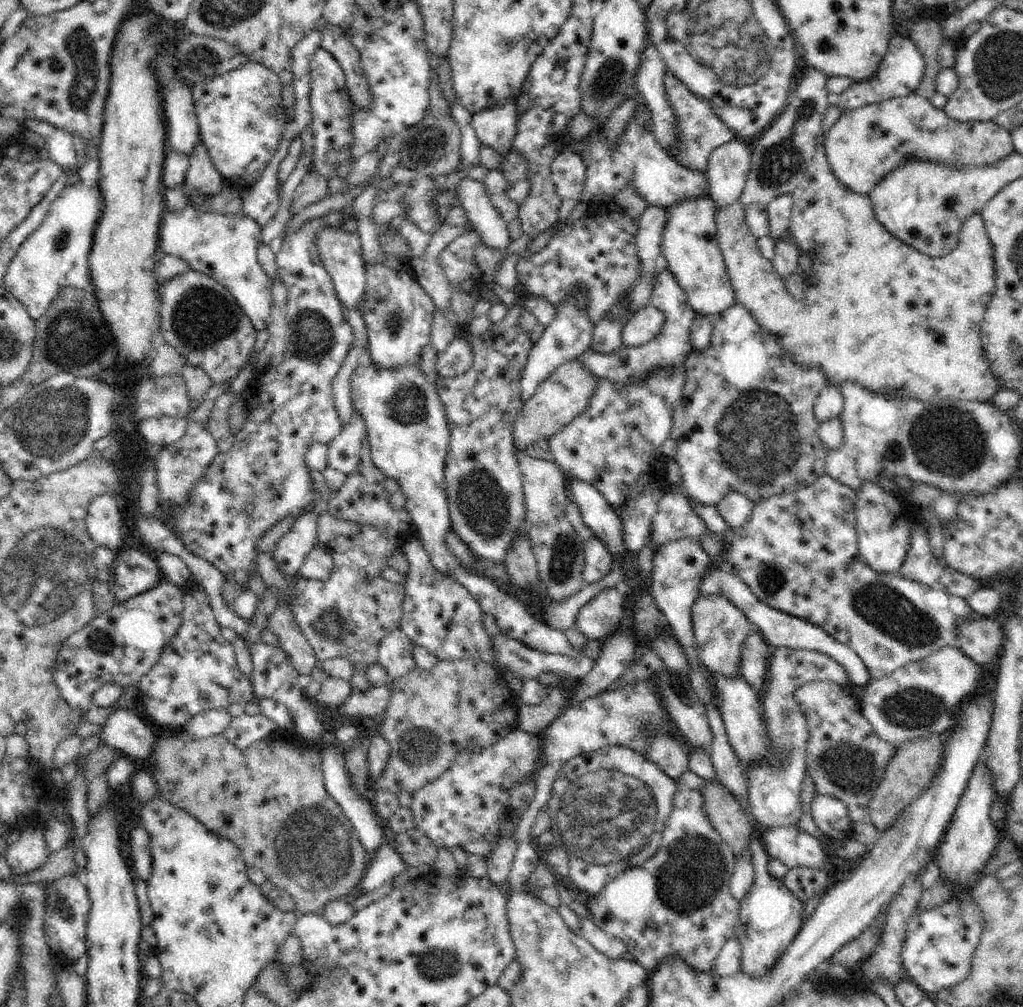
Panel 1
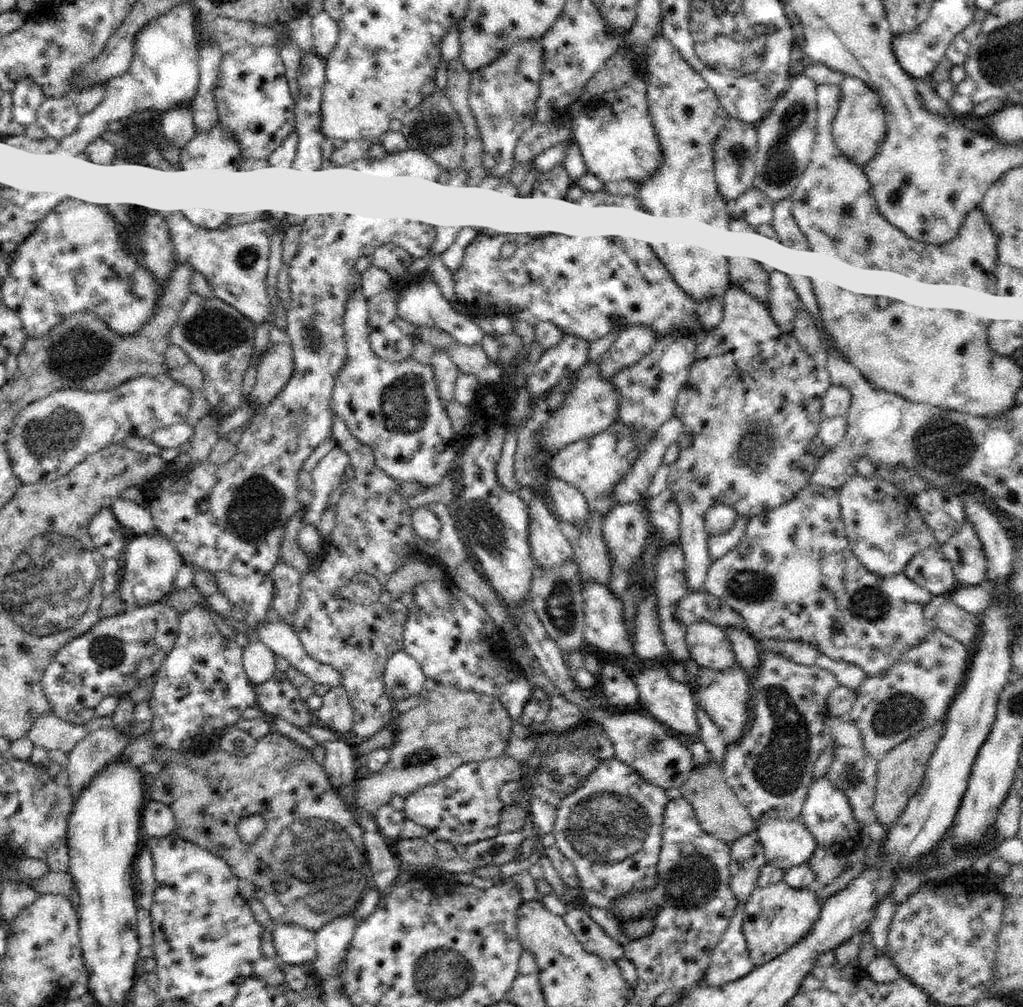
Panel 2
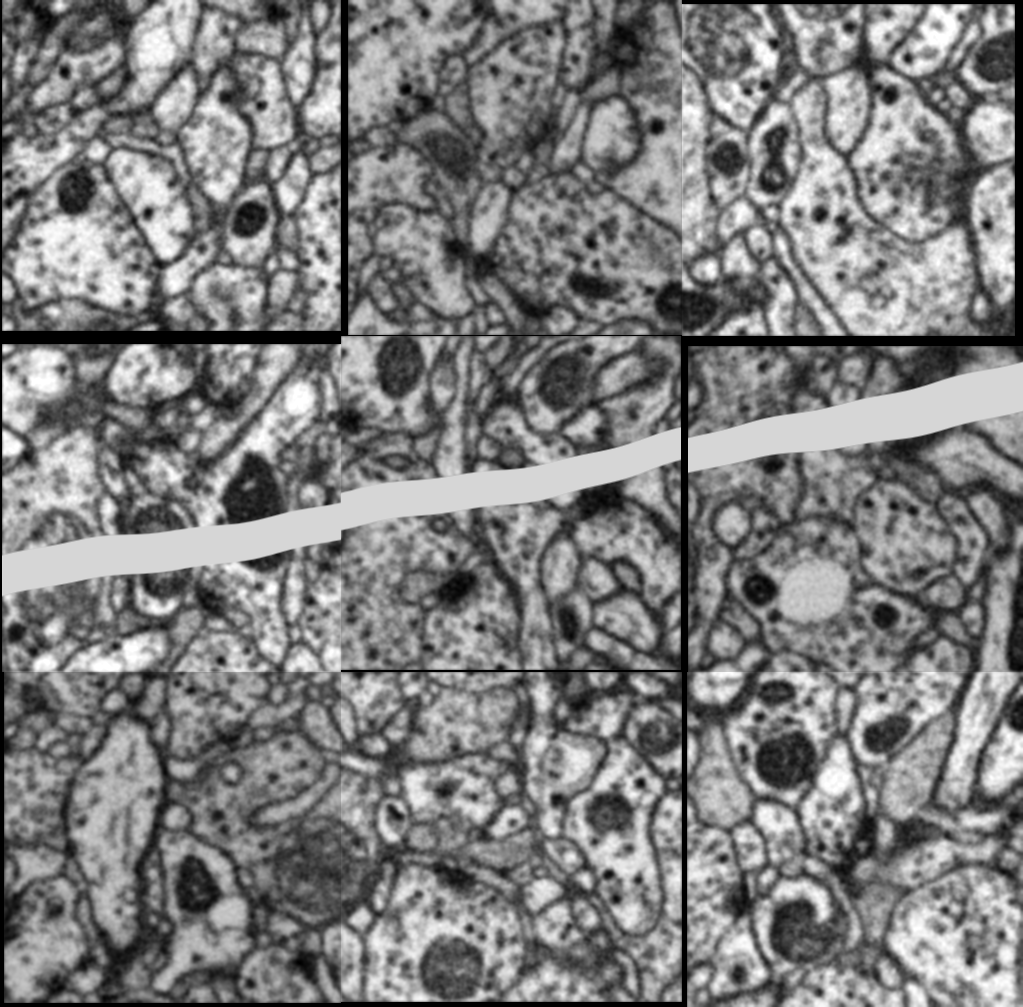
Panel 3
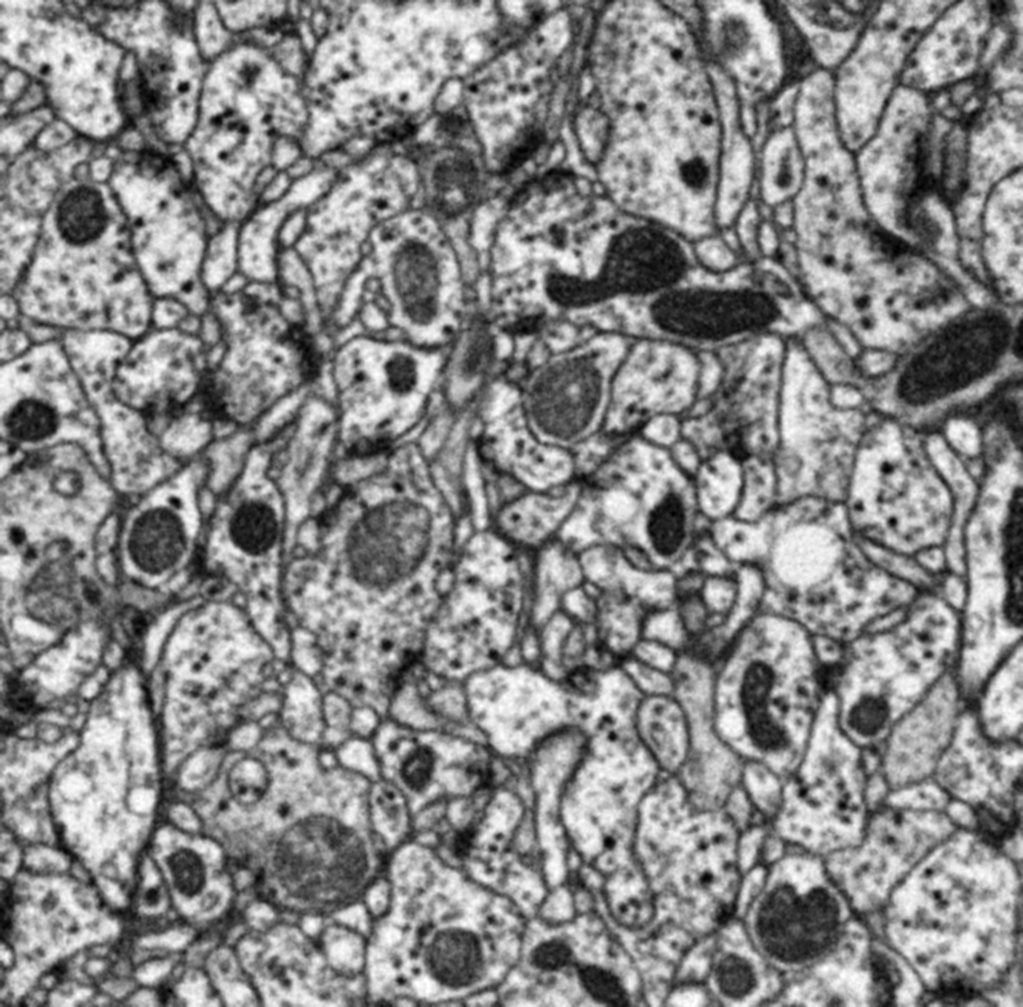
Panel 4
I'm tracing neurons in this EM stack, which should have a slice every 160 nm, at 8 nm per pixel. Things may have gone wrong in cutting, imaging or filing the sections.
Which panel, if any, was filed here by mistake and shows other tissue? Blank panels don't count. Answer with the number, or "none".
none

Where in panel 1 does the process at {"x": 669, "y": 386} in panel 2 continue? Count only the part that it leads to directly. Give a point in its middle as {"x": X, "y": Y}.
{"x": 672, "y": 348}

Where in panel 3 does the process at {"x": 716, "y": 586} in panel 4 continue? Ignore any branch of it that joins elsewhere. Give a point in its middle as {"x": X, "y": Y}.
{"x": 725, "y": 643}

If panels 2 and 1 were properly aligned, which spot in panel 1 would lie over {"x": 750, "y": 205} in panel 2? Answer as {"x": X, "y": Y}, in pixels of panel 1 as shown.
{"x": 748, "y": 216}

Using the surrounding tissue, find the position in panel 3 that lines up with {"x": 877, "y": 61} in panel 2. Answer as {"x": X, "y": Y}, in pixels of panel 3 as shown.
{"x": 864, "y": 67}

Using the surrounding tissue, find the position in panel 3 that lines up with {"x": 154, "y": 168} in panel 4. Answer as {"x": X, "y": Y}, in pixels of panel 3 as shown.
{"x": 152, "y": 148}

